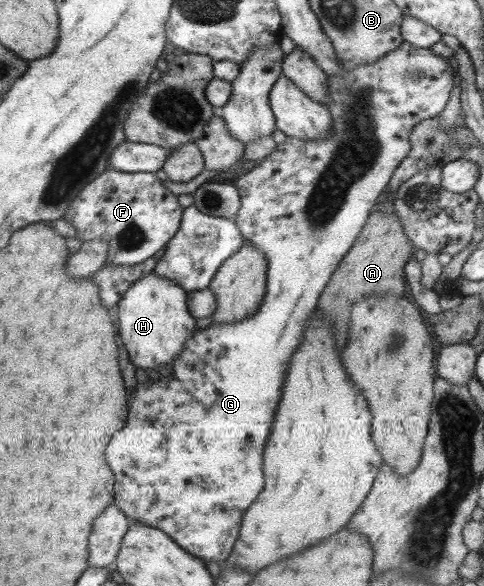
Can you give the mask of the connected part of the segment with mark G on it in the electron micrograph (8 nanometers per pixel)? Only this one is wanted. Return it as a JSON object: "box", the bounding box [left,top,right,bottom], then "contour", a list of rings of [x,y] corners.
{"box":[106,41,454,564],"contour":[[[402,41],[394,50],[386,52],[380,66],[374,64],[374,70],[364,72],[352,72],[353,66],[339,62],[340,74],[327,76],[327,99],[326,109],[330,113],[330,134],[324,140],[298,140],[292,136],[285,136],[284,142],[276,144],[275,148],[262,160],[257,161],[254,168],[246,172],[244,176],[234,180],[233,185],[238,191],[238,210],[234,216],[234,223],[242,235],[243,240],[248,240],[254,248],[262,252],[266,259],[266,292],[259,304],[258,311],[252,317],[236,321],[232,324],[208,325],[204,329],[195,329],[194,333],[184,341],[182,351],[172,359],[172,375],[152,382],[149,380],[136,382],[136,388],[126,392],[128,404],[128,416],[126,424],[112,436],[106,446],[106,465],[114,476],[113,502],[129,522],[138,521],[152,528],[160,529],[169,536],[182,550],[198,558],[202,563],[215,562],[222,564],[230,554],[232,546],[238,538],[239,528],[243,512],[248,509],[258,497],[264,484],[262,473],[262,456],[264,444],[270,435],[270,424],[274,420],[274,408],[278,406],[278,396],[282,394],[282,376],[286,374],[286,364],[290,362],[290,354],[298,344],[302,342],[302,328],[306,326],[306,320],[310,312],[317,308],[318,296],[326,286],[342,257],[358,237],[366,223],[368,215],[376,208],[376,198],[383,192],[388,184],[394,169],[404,159],[410,140],[408,133],[418,124],[418,121],[437,116],[444,108],[452,91],[454,69],[449,60],[434,54],[430,49],[414,48],[406,41]]]}

